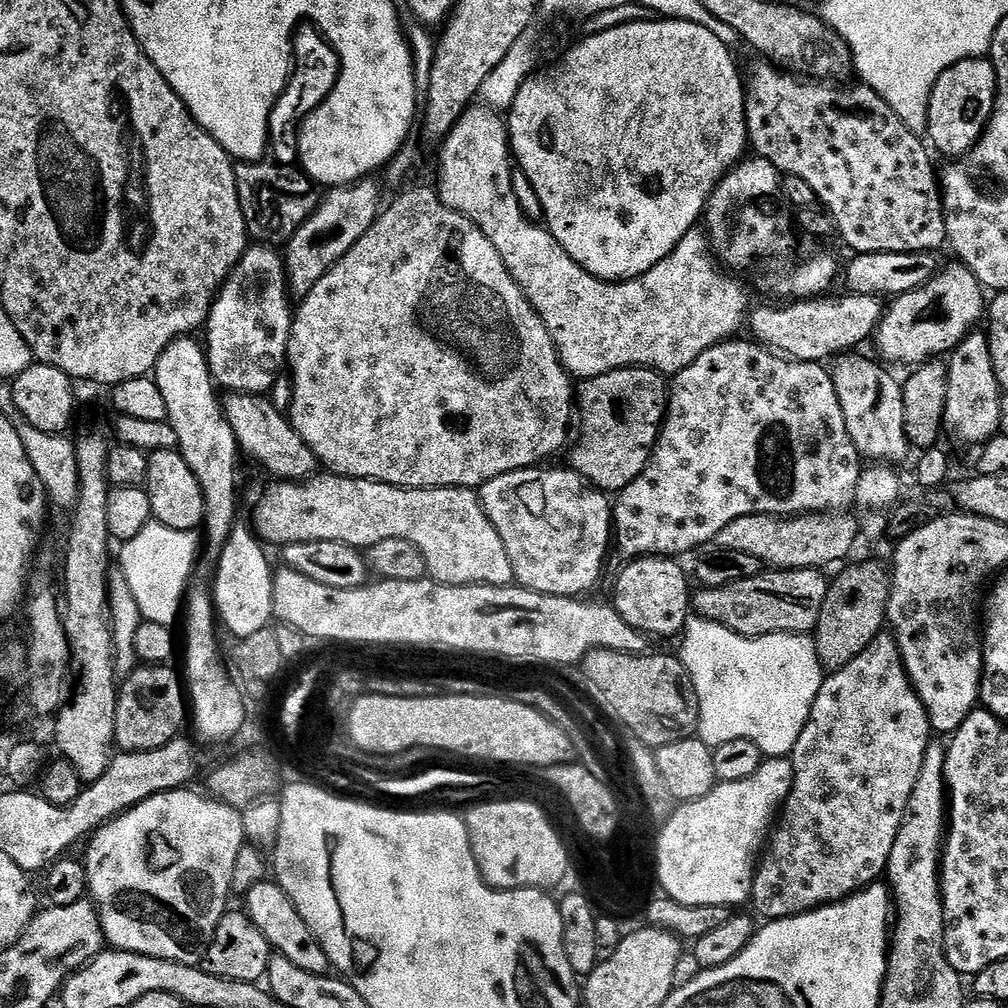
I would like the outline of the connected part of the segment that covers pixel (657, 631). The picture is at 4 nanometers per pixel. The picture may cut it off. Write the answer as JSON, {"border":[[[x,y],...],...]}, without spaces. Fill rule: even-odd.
{"border":[[[636,558],[628,564],[620,572],[620,577],[616,580],[616,600],[614,599],[614,607],[618,614],[622,614],[622,618],[626,618],[626,622],[630,622],[630,626],[634,626],[634,630],[643,632],[649,637],[655,638],[655,636],[676,636],[679,637],[684,630],[684,623],[688,621],[690,615],[690,591],[688,592],[688,580],[690,584],[690,576],[684,573],[684,568],[672,558]]]}

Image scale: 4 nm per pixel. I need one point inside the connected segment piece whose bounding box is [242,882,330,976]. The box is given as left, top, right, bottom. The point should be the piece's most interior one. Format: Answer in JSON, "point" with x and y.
{"point":[286,933]}

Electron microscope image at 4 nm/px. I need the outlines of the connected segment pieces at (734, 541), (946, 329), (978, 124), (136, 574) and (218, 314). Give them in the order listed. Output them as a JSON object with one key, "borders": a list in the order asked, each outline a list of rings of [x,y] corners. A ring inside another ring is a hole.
{"borders":[[[[810,512],[803,516],[763,516],[750,514],[742,518],[734,518],[730,526],[722,526],[718,530],[714,544],[715,547],[726,550],[738,550],[738,554],[750,554],[758,558],[761,565],[772,570],[791,570],[794,568],[819,568],[824,564],[832,564],[840,560],[858,541],[858,520],[855,515],[841,514],[840,512]]],[[[956,262],[953,263],[953,268],[945,267],[943,270],[937,272],[937,274],[933,277],[928,284],[924,285],[922,288],[915,289],[912,292],[902,293],[900,296],[895,297],[891,301],[892,305],[887,305],[886,311],[881,315],[880,318],[880,326],[876,329],[874,333],[874,345],[876,344],[876,348],[880,351],[879,359],[881,361],[884,360],[893,360],[896,364],[912,364],[908,366],[919,366],[933,358],[943,357],[945,354],[951,354],[959,344],[961,344],[965,338],[968,337],[968,333],[973,331],[977,327],[976,322],[980,319],[980,321],[985,317],[986,314],[986,296],[984,300],[984,295],[986,295],[985,289],[978,282],[978,278],[975,274],[968,268],[964,267],[963,264]]],[[[977,58],[958,62],[940,75],[930,94],[926,133],[937,153],[959,158],[967,156],[979,144],[996,110],[996,70],[991,59]]],[[[150,522],[134,539],[121,547],[124,549],[120,552],[118,568],[129,583],[144,620],[169,626],[175,625],[175,620],[177,623],[186,603],[188,579],[196,568],[199,543],[201,544],[201,541],[196,532],[170,530],[170,526]]],[[[252,246],[233,268],[224,281],[216,299],[208,309],[206,333],[206,355],[208,366],[212,369],[212,379],[225,393],[245,392],[248,396],[268,394],[276,384],[280,367],[285,367],[288,359],[288,339],[292,329],[294,300],[290,295],[290,277],[283,255],[276,253],[272,246]]]]}

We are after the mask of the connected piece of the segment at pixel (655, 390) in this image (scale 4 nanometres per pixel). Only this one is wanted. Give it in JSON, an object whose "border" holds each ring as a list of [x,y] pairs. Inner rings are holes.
{"border":[[[639,366],[615,368],[612,372],[583,381],[574,392],[578,424],[580,420],[580,441],[577,444],[575,441],[570,448],[571,471],[605,494],[619,494],[623,488],[630,486],[630,482],[634,482],[634,478],[646,470],[656,439],[660,436],[660,427],[664,425],[664,416],[668,412],[669,387],[669,381],[661,373]]]}

